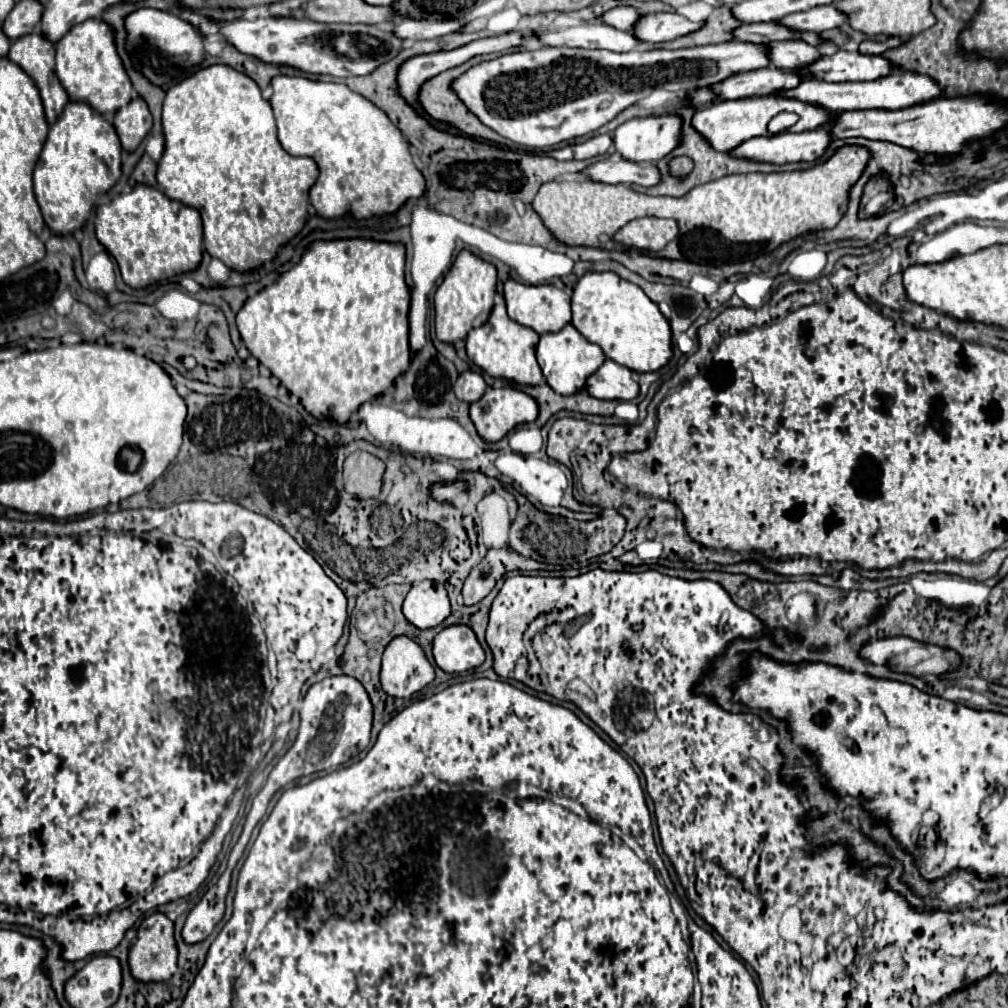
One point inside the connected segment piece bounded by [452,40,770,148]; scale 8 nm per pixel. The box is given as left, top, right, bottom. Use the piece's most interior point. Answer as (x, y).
(537, 98)

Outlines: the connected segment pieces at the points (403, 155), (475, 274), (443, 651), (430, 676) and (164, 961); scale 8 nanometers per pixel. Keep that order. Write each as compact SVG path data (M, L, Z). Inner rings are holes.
M274 76L274 94L270 104L278 124L278 140L282 148L292 156L310 156L318 164L318 180L310 188L310 200L322 218L336 218L350 212L356 218L368 218L372 214L396 212L408 198L418 198L424 192L424 178L416 168L408 142L402 132L364 96L352 92L346 84L318 82L302 76Z
M462 250L434 294L434 312L436 312L434 324L438 340L454 344L458 340L464 340L472 328L482 326L488 320L490 310L494 306L494 294L496 294L494 264L478 258L470 250Z
M448 626L436 634L432 654L436 666L448 674L472 670L484 662L484 650L468 626Z
M408 636L394 638L382 656L380 682L388 696L408 698L434 680L434 668L424 650Z
M160 912L144 918L136 932L136 940L132 942L132 946L128 950L130 974L142 982L170 980L172 974L176 972L176 958L178 958L178 950L174 944L174 924Z

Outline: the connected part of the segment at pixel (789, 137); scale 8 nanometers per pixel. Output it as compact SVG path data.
M816 128L812 132L782 132L776 136L760 136L752 138L738 148L732 150L738 158L760 160L770 164L786 164L786 162L816 162L824 158L830 148L832 132L828 128Z

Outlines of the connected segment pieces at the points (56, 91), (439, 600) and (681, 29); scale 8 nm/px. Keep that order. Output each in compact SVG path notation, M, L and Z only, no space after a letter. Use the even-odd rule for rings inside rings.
M42 32L20 36L12 42L8 52L8 58L36 82L48 124L58 118L58 114L64 110L64 104L68 102L68 94L54 72L54 54L54 44Z
M434 580L412 584L410 592L406 594L402 612L406 620L420 630L436 628L450 616L450 600L446 588Z
M658 12L658 14L644 14L638 24L634 26L634 34L642 40L642 42L668 42L680 36L686 36L688 32L696 32L696 28L702 28L702 22L692 22L682 14L666 14L666 12Z

